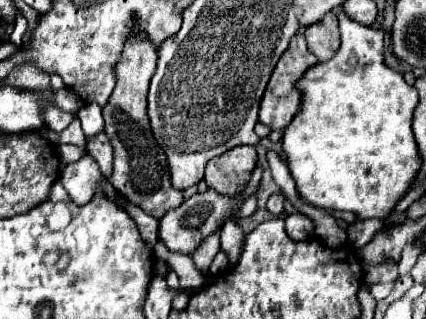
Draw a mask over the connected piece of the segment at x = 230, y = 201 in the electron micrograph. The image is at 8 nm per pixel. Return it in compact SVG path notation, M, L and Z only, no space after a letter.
M257 165L253 171L251 171L251 177L247 181L247 185L231 195L231 197L223 197L221 193L215 193L215 189L207 189L205 193L195 193L191 199L183 201L177 209L171 209L165 217L161 217L159 221L159 239L171 249L171 251L179 251L179 253L191 253L195 247L199 247L199 243L209 237L211 233L215 233L217 229L223 227L225 221L229 219L237 219L235 215L235 209L239 205L245 203L247 197L255 195L257 187L259 187L259 179L261 179L261 167Z

